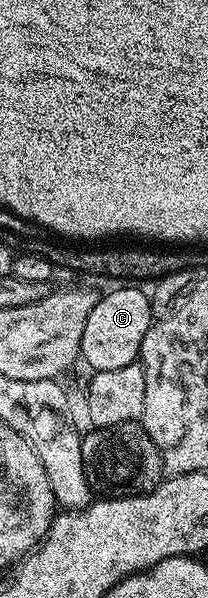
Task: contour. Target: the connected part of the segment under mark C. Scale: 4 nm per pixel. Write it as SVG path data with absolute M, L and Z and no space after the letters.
M128 287L132 288L114 288L107 296L99 295L96 306L92 306L92 314L88 314L80 356L94 372L120 370L120 366L128 366L139 359L144 334L148 334L152 323L150 297L138 289L141 287Z

